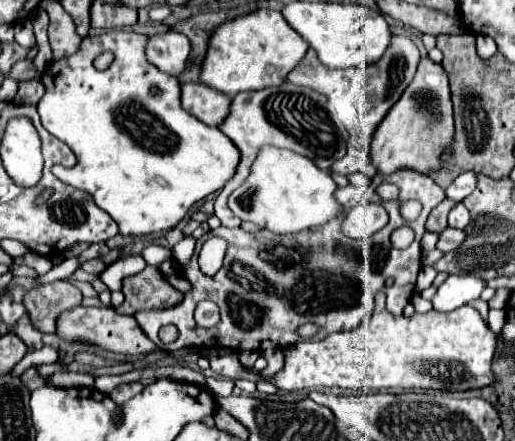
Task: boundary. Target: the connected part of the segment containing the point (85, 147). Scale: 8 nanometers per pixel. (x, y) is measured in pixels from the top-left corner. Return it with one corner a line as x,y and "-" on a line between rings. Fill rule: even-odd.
122,30
86,36
82,38
78,52
64,60
52,60
40,78
46,88
38,102
42,126
68,144
78,158
74,168
54,166
52,174
66,184
88,192
120,226
122,236
144,236
172,230
186,216
192,204
222,190
240,162
240,152
220,130
196,120
180,106
180,82
146,60
144,44
144,34
-
102,52
114,54
114,62
104,72
96,70
92,64

